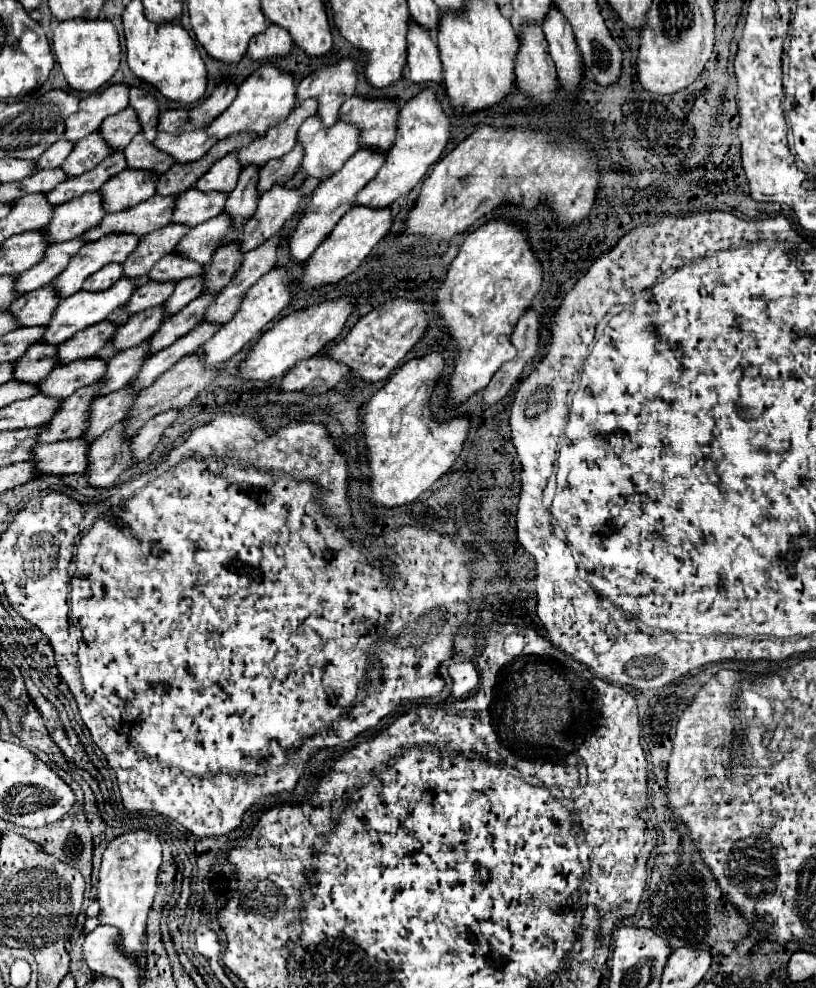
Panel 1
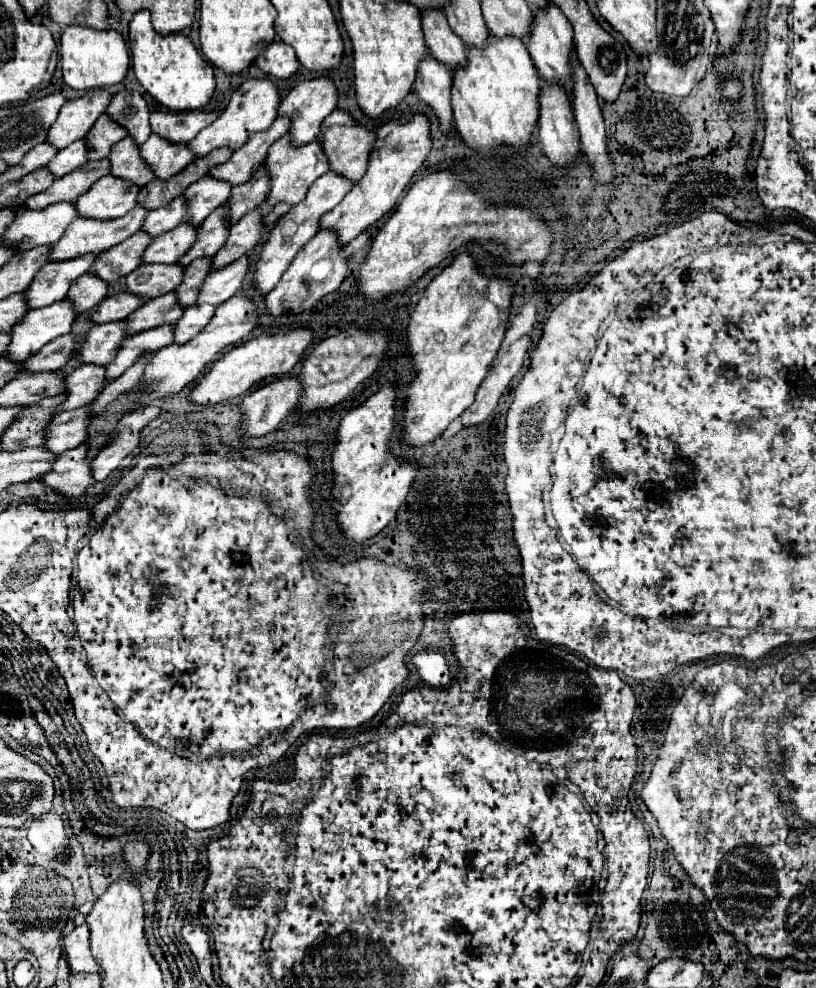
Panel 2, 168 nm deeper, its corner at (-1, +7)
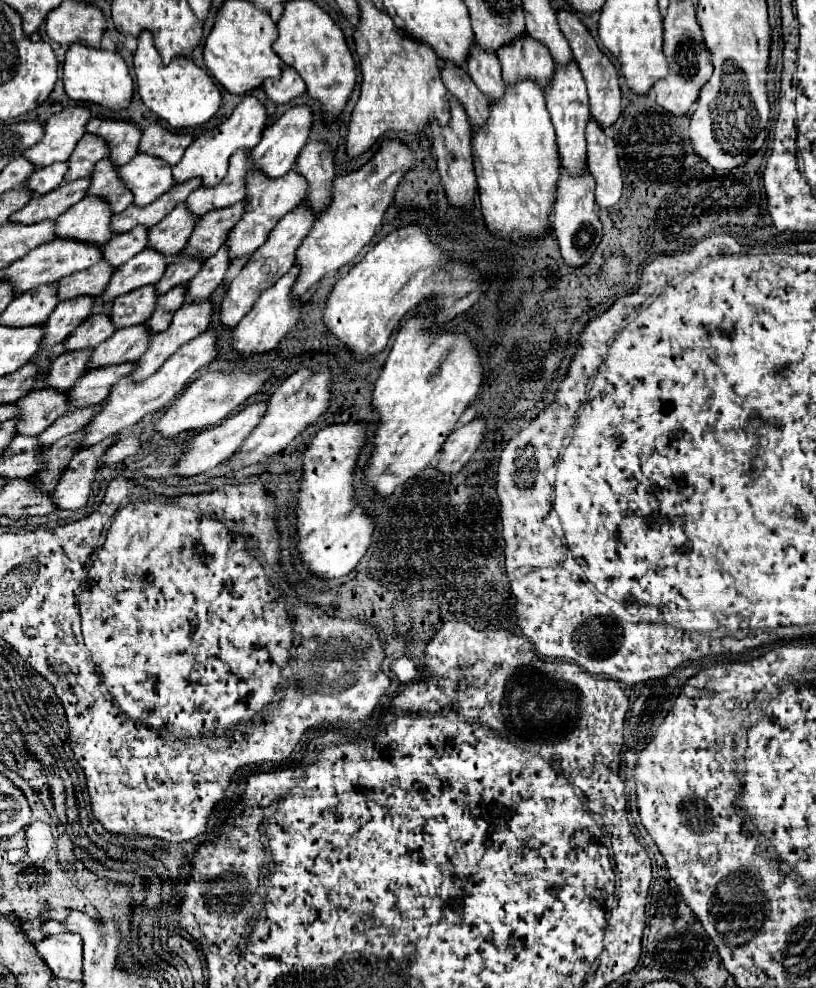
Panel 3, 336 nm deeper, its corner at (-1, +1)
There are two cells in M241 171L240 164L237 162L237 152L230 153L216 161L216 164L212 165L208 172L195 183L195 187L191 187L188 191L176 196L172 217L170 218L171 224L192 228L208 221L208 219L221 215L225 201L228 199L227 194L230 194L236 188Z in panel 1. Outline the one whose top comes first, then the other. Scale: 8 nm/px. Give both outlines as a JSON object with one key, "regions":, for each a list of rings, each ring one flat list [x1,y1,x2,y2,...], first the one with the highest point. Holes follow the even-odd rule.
{"regions":[[[237,152,228,154,216,161,200,180,195,183,195,189,200,192,215,192,222,195,230,194,236,188,242,169,237,162]],[[191,187,176,196,170,222,189,228,200,225,208,219,221,215,227,199,227,195,215,192,204,193]]]}

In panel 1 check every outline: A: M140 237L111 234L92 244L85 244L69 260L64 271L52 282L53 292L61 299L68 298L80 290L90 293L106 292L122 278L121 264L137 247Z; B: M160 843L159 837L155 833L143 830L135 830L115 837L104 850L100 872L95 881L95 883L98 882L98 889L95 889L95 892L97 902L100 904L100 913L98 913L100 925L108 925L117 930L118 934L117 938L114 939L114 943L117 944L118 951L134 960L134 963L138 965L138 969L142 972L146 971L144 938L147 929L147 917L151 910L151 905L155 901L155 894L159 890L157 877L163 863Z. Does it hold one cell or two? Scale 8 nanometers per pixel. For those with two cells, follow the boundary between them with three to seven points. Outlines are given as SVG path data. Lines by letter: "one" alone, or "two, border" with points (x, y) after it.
A: two, border (120, 264), (111, 263), (99, 268), (82, 283), (81, 289)
B: one

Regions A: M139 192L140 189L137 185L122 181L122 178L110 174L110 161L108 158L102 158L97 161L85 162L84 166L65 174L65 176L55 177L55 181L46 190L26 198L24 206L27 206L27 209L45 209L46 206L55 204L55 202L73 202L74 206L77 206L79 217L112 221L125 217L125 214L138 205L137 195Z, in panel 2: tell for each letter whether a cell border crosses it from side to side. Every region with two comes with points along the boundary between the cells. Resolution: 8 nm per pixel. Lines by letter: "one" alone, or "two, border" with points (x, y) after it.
A: two, border (109, 173), (101, 177), (80, 195), (74, 203)

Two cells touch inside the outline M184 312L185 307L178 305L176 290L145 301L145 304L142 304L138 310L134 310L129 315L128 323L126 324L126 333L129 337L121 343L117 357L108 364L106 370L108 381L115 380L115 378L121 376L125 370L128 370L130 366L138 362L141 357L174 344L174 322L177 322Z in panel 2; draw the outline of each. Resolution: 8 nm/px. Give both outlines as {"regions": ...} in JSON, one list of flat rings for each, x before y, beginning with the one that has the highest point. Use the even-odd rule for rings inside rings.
{"regions":[[[176,290,163,294,158,298,145,301,138,310,128,317,126,333,129,336,157,326,171,325,184,314,185,307,178,305]],[[174,323,143,330,141,333,127,337,119,347,117,357,108,364,106,370,108,381,121,376,141,357,157,352,170,344,174,344]]]}

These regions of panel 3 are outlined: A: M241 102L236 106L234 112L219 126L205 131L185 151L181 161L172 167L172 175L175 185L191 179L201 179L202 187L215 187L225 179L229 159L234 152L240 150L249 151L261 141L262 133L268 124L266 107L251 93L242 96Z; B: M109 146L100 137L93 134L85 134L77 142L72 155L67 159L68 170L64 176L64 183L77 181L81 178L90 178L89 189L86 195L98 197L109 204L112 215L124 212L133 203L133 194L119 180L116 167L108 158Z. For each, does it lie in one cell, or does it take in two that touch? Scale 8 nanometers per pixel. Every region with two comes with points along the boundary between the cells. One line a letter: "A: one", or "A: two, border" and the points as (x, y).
A: one
B: two, border (107, 157), (102, 157), (93, 166), (89, 173), (90, 177)

